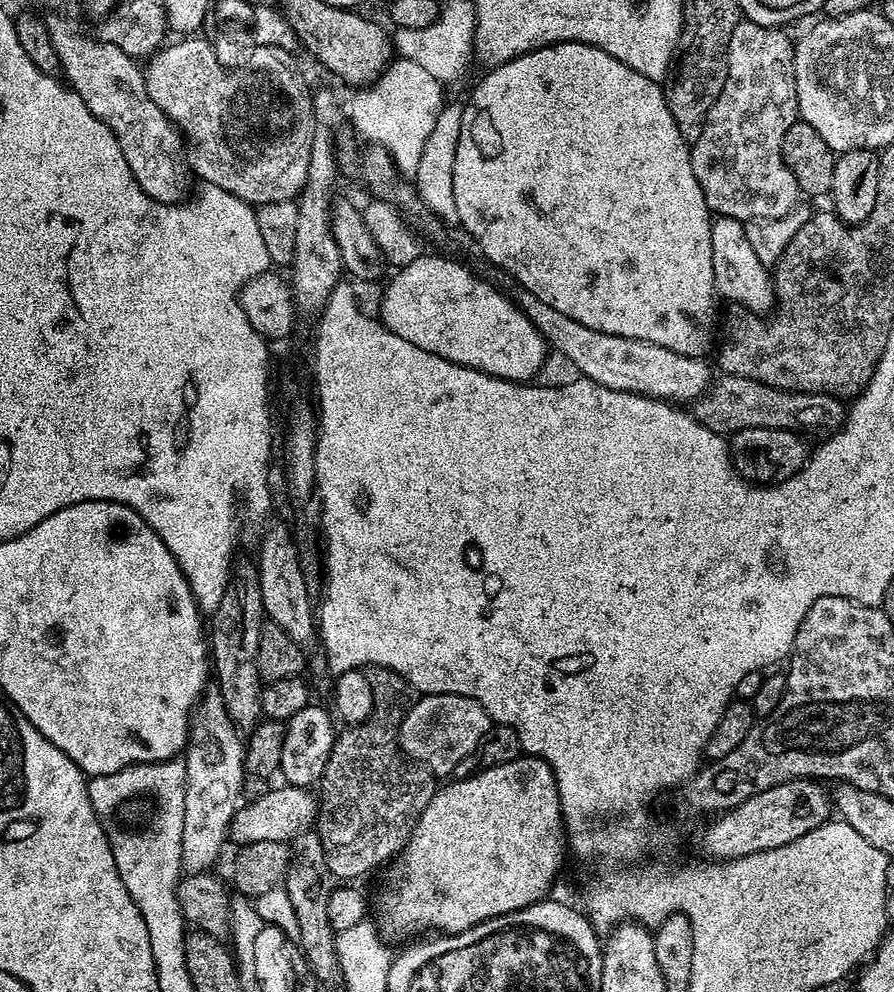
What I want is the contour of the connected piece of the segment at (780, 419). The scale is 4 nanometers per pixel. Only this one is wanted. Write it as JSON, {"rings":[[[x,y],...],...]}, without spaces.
{"rings":[[[721,375],[720,380],[713,379],[703,392],[690,404],[690,414],[702,426],[712,432],[731,434],[742,428],[791,428],[805,430],[804,428],[824,428],[827,424],[843,421],[846,415],[845,405],[840,405],[835,395],[827,392],[801,392],[790,389],[775,388],[764,384],[760,380],[738,378],[737,376]]]}

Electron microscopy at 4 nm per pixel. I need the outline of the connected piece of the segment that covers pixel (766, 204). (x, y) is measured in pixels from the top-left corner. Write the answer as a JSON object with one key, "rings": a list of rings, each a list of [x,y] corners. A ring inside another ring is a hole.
{"rings":[[[745,18],[741,19],[733,27],[733,32],[730,34],[728,38],[727,52],[724,54],[724,69],[723,69],[722,83],[719,85],[719,88],[721,87],[720,93],[717,94],[716,101],[714,101],[713,104],[709,106],[708,113],[706,111],[703,113],[702,123],[699,125],[698,131],[695,133],[695,136],[697,135],[696,141],[694,142],[691,141],[691,144],[690,144],[690,159],[692,161],[692,170],[694,172],[694,178],[696,179],[698,186],[702,190],[702,194],[704,195],[704,201],[708,204],[709,209],[711,209],[713,213],[720,212],[716,214],[719,214],[721,217],[731,218],[733,220],[739,220],[741,222],[761,222],[761,221],[776,220],[776,219],[783,218],[789,215],[789,213],[793,211],[792,206],[796,202],[796,196],[799,197],[801,195],[801,190],[795,182],[794,174],[792,174],[790,170],[786,167],[786,165],[783,164],[782,154],[780,153],[780,139],[782,138],[785,127],[790,120],[790,116],[787,116],[788,108],[790,112],[790,105],[793,103],[793,100],[794,100],[794,89],[792,87],[792,49],[793,47],[794,47],[793,41],[791,39],[788,41],[788,36],[786,33],[784,33],[784,30],[781,30],[779,27],[767,28],[766,26],[756,25],[754,22]]]}

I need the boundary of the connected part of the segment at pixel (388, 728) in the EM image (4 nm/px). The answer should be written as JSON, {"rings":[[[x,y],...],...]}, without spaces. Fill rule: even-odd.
{"rings":[[[377,664],[367,665],[363,674],[366,682],[370,682],[374,715],[363,724],[345,727],[337,735],[326,762],[324,777],[318,785],[318,807],[314,821],[314,831],[320,838],[325,866],[329,875],[340,882],[352,882],[355,876],[370,871],[374,864],[380,864],[392,855],[395,857],[407,843],[416,820],[438,791],[437,777],[403,755],[396,743],[396,730],[414,699],[412,685],[394,670]]]}

